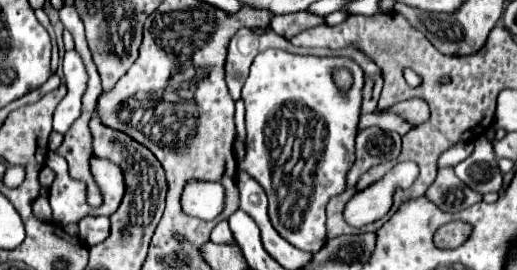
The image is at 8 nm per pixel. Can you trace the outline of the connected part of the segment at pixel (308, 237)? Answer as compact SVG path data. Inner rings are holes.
M266 49L262 53L256 55L256 59L252 61L250 67L250 75L242 87L242 101L246 105L246 131L248 131L248 139L246 139L246 155L244 159L238 163L240 171L246 171L250 177L254 177L266 191L268 195L268 215L270 221L274 225L274 229L280 233L280 237L284 237L288 243L292 243L294 247L308 251L308 253L318 253L324 243L326 243L326 205L330 201L330 197L342 193L346 189L346 173L350 169L350 165L354 163L354 137L356 137L356 125L358 125L358 117L360 117L360 101L362 101L362 85L364 85L364 73L362 69L346 57L312 57L312 55L294 55L294 53L286 53L280 49ZM334 69L348 69L352 73L352 85L350 89L344 93L336 81L334 81Z

